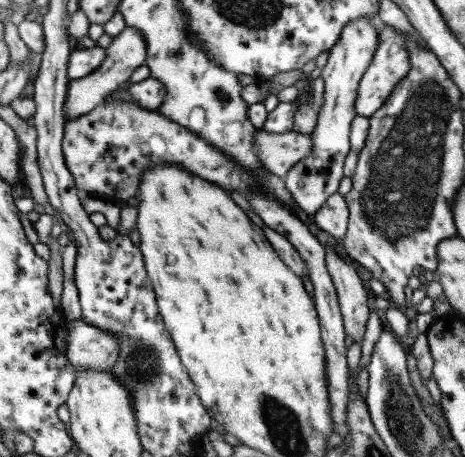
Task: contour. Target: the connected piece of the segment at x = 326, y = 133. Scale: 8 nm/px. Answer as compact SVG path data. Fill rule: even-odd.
M362 17L347 25L339 44L328 54L327 63L321 72L325 83L324 102L318 113L318 125L312 133L312 154L297 163L285 176L287 187L298 206L309 215L315 216L327 200L339 191L339 183L345 177L343 167L349 150L352 149L351 128L358 117L355 102L359 96L361 81L374 60L381 40L381 25L375 26L370 17Z

